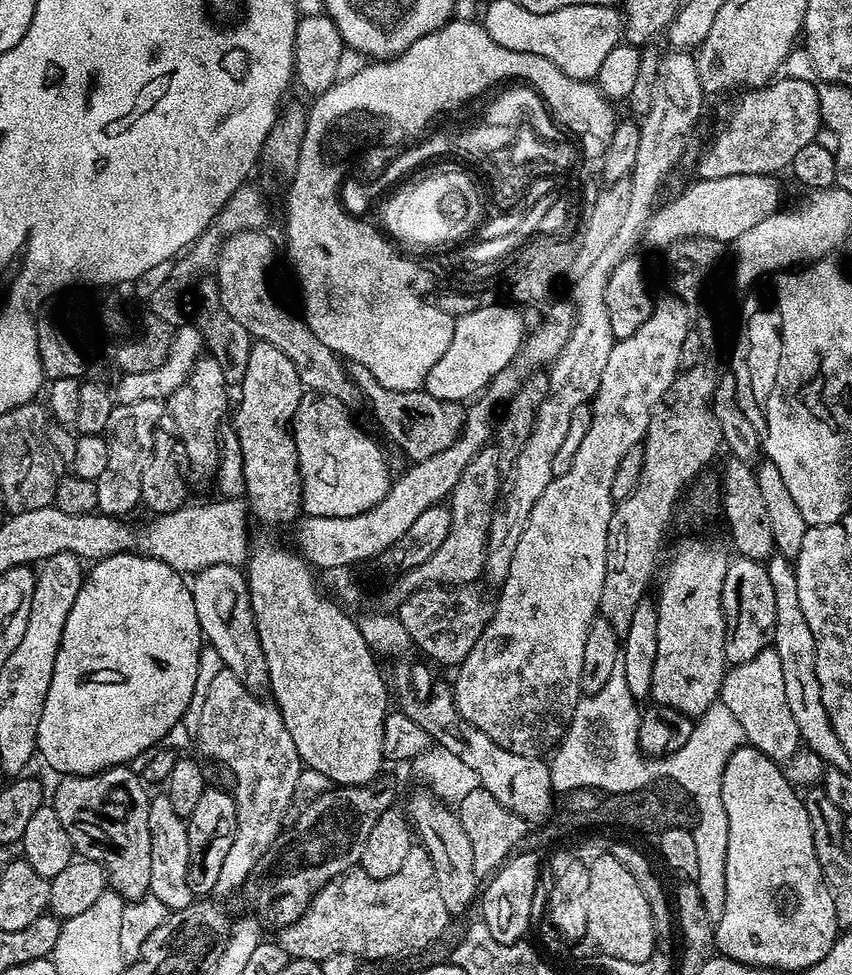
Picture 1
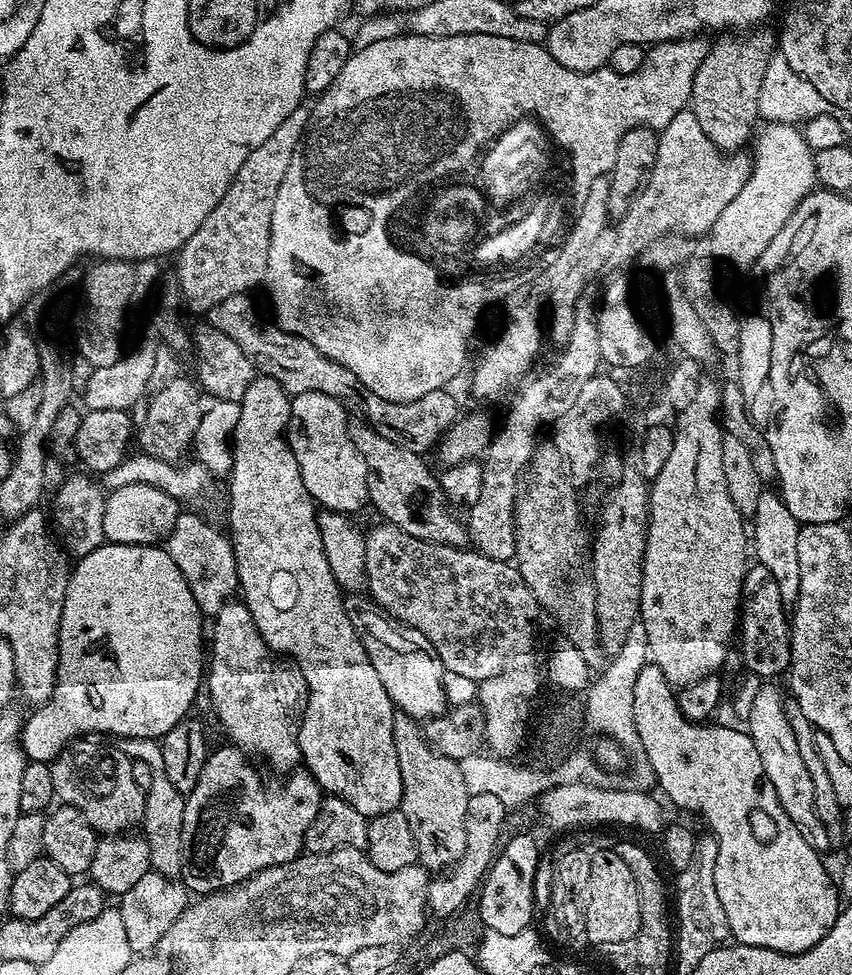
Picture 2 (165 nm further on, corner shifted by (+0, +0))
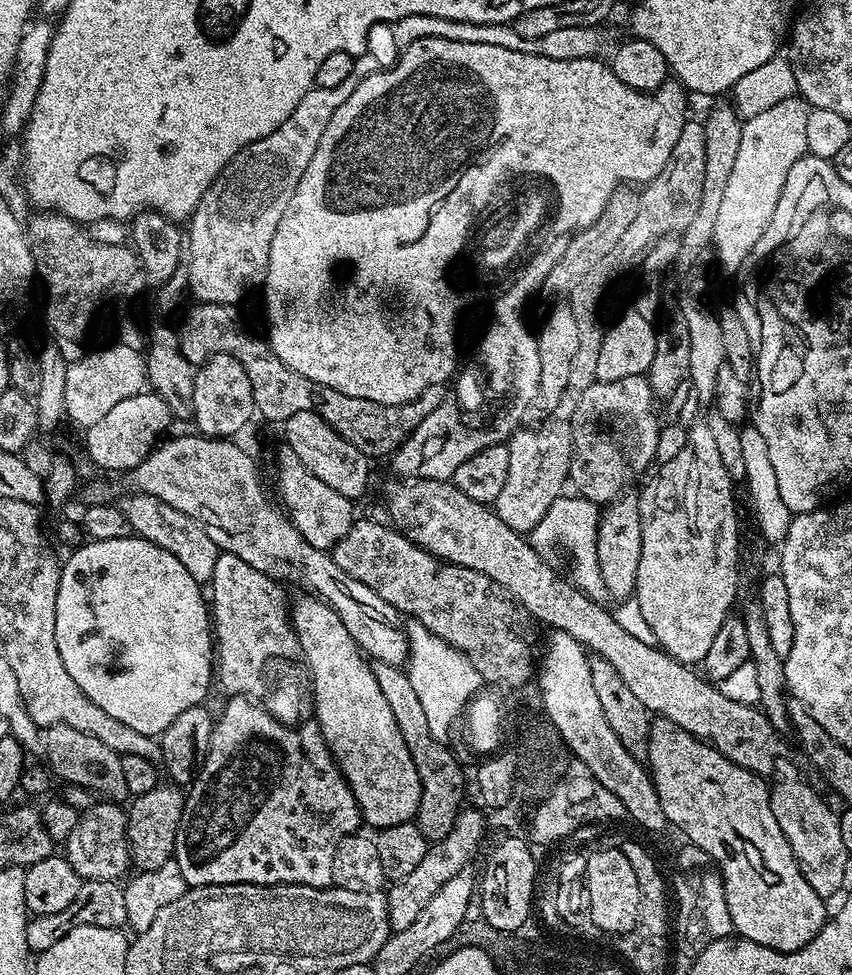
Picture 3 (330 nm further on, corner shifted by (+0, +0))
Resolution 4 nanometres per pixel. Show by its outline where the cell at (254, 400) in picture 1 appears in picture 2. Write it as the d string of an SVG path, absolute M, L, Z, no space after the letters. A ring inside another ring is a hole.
M257 375L250 382L246 394L240 401L240 417L238 426L232 435L232 471L228 484L228 528L234 558L236 559L236 569L238 570L239 591L242 593L242 602L250 610L250 618L254 618L254 626L262 634L262 638L268 643L269 649L273 653L281 652L284 656L289 656L298 667L304 671L304 680L308 683L308 705L304 708L304 717L298 720L298 731L296 737L300 743L300 759L303 767L319 782L321 789L329 796L342 798L358 814L366 818L395 812L399 809L402 798L402 770L398 770L398 753L394 751L394 705L390 694L386 694L386 686L382 686L382 678L374 671L374 666L370 666L370 658L362 646L360 636L354 630L350 618L344 609L344 596L338 582L334 582L334 574L330 574L330 562L326 562L326 550L322 550L322 534L318 530L318 505L313 500L312 495L306 490L302 482L302 474L298 462L288 445L288 419L290 418L291 399L284 388L269 376Z

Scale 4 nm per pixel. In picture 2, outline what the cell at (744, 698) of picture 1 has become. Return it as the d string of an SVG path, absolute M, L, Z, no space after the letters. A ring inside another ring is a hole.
M761 686L753 696L746 719L746 731L758 749L758 758L762 758L762 770L774 786L774 794L778 794L778 802L782 802L782 810L786 810L786 818L798 826L798 834L810 842L817 850L824 850L830 844L826 828L814 810L814 782L810 782L810 770L806 770L806 762L802 762L802 754L798 754L798 741L790 730L790 722L784 713L785 697L780 696L776 688Z

